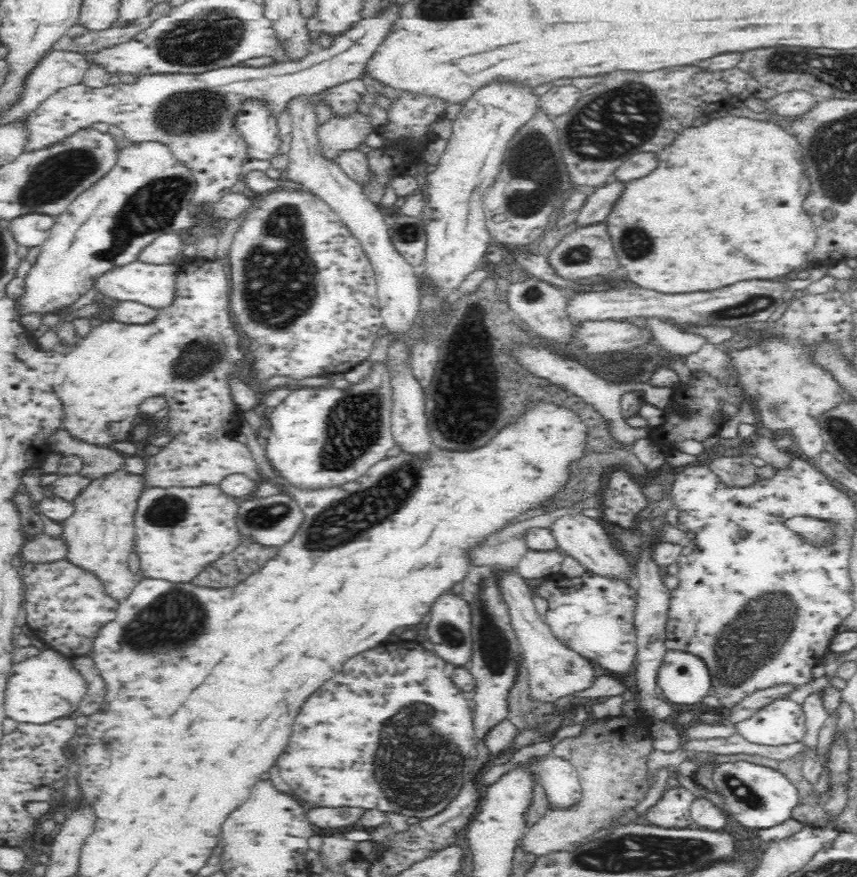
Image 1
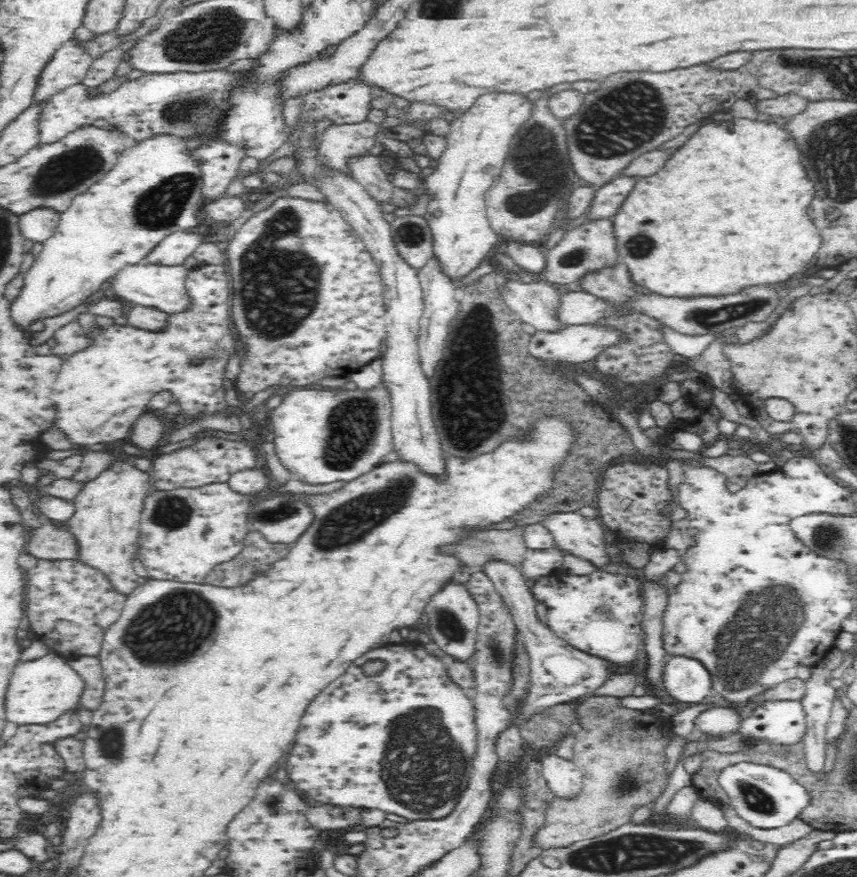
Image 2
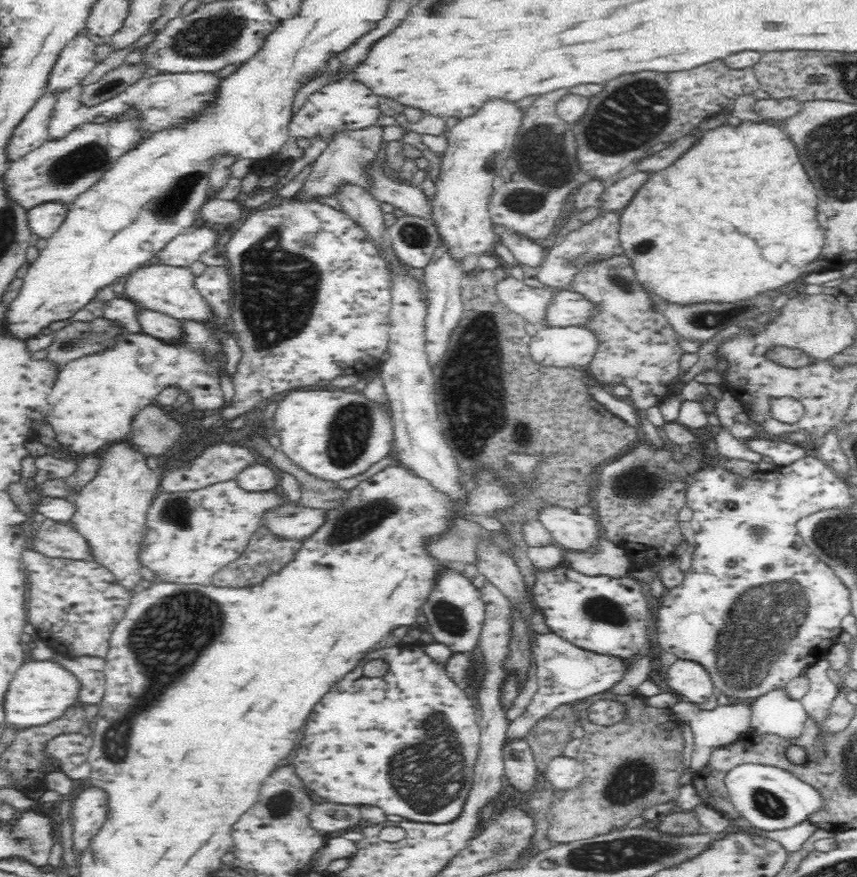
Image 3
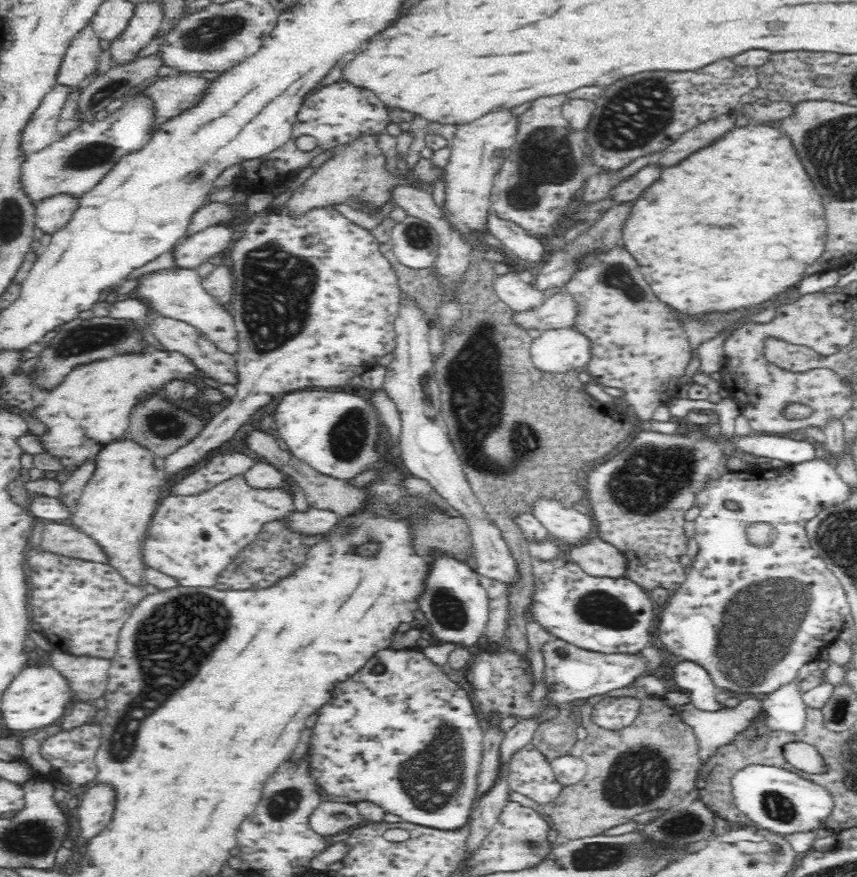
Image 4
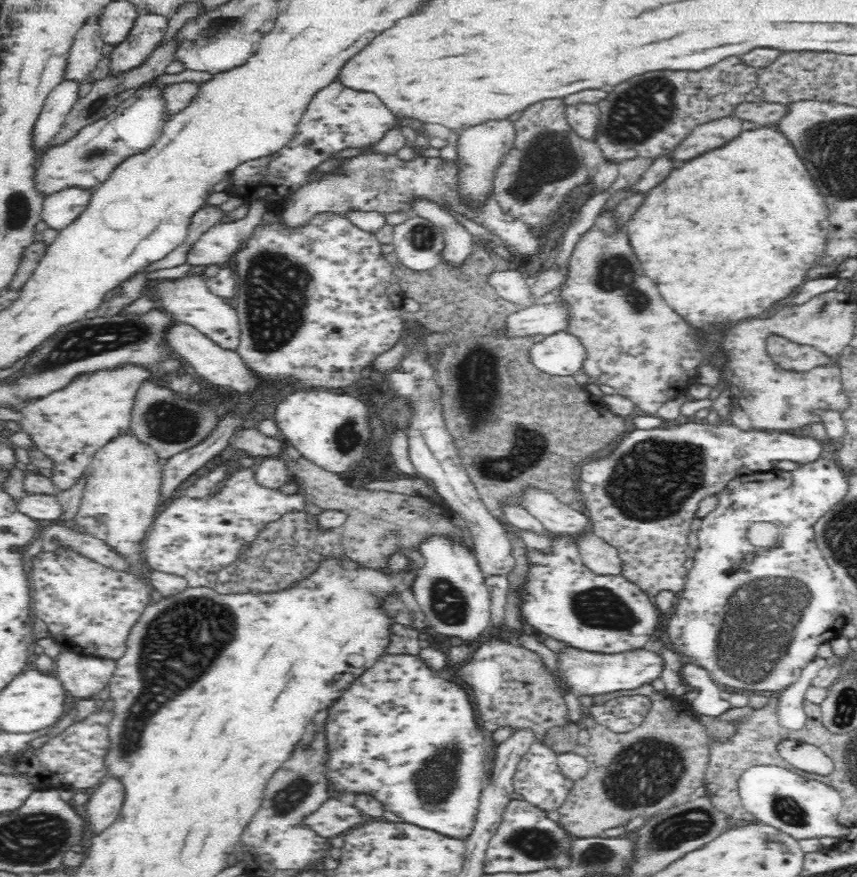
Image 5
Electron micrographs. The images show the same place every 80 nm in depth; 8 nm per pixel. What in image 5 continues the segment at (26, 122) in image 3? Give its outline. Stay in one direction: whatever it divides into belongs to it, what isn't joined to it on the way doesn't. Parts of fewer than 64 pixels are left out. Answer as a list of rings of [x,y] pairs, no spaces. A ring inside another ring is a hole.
[[[63,80],[48,94],[42,106],[41,114],[36,117],[32,128],[31,147],[37,154],[53,144],[58,134],[63,130],[66,115],[74,108],[79,98],[80,83]]]

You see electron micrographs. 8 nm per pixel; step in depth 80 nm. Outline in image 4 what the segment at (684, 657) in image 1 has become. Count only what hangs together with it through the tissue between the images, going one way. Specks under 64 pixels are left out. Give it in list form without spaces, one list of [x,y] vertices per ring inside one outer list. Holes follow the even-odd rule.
[[[680,661],[671,666],[670,680],[672,684],[690,696],[694,706],[706,712],[714,712],[724,707],[715,698],[718,689],[704,667],[695,662]]]

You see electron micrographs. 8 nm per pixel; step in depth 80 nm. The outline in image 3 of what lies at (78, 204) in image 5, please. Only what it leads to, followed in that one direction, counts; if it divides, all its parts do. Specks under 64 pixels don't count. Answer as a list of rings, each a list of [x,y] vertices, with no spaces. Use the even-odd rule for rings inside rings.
[[[46,202],[27,210],[27,227],[30,235],[38,236],[40,244],[51,238],[64,220],[68,206]]]

